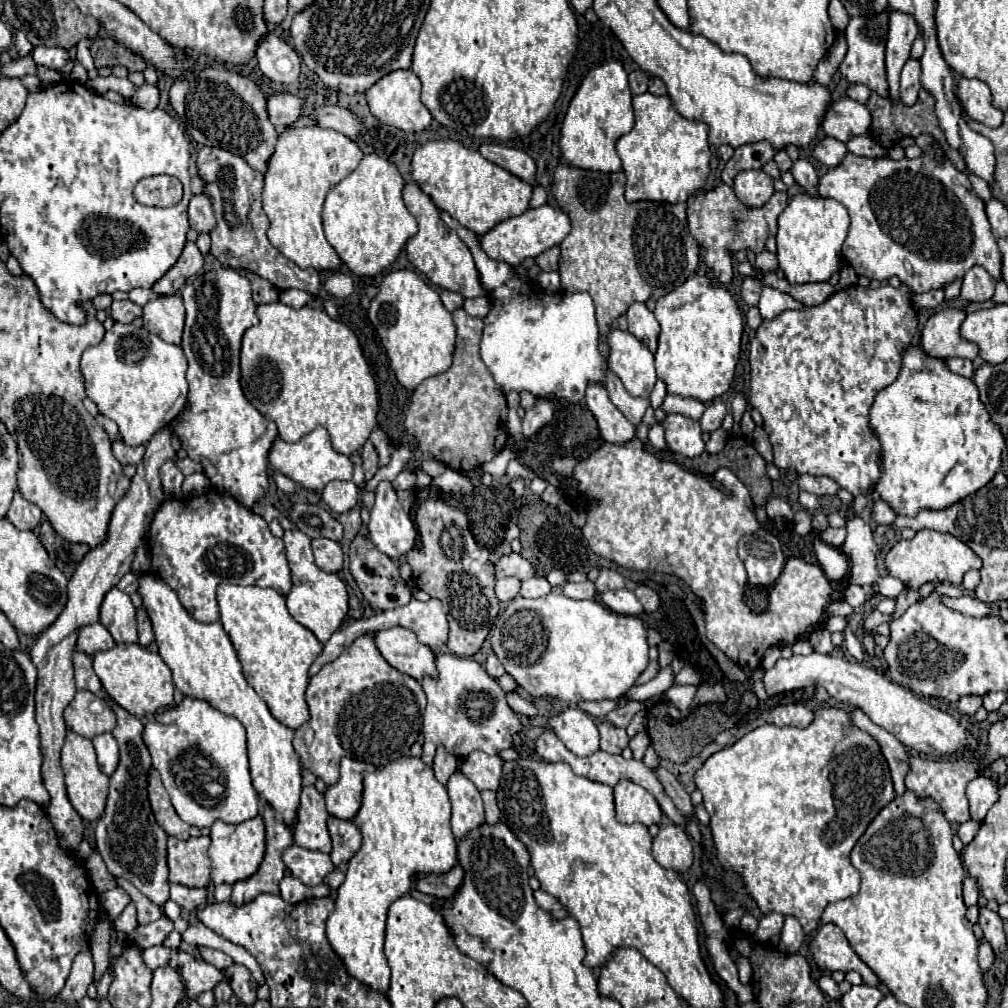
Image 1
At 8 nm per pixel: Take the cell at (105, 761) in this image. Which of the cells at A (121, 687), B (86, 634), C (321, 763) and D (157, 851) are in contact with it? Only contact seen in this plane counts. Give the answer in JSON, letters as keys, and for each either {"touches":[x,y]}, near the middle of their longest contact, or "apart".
{"A":"apart","B":"apart","C":"apart","D":{"touches":[119,753]}}

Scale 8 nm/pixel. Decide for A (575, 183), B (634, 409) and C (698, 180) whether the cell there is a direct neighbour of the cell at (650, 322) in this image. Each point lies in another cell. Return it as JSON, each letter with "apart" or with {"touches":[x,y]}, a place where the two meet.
{"A":{"touches":[633,303]},"B":"apart","C":"apart"}

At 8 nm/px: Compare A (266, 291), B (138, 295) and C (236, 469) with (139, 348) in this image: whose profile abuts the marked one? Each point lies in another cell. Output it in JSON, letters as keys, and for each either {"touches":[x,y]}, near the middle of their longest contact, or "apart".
{"A":"apart","B":"apart","C":{"touches":[185,379]}}

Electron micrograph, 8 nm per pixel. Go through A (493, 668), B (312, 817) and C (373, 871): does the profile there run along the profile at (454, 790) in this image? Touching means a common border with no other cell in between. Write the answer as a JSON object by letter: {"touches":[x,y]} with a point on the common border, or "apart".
{"A":"apart","B":"apart","C":{"touches":[450,813]}}

